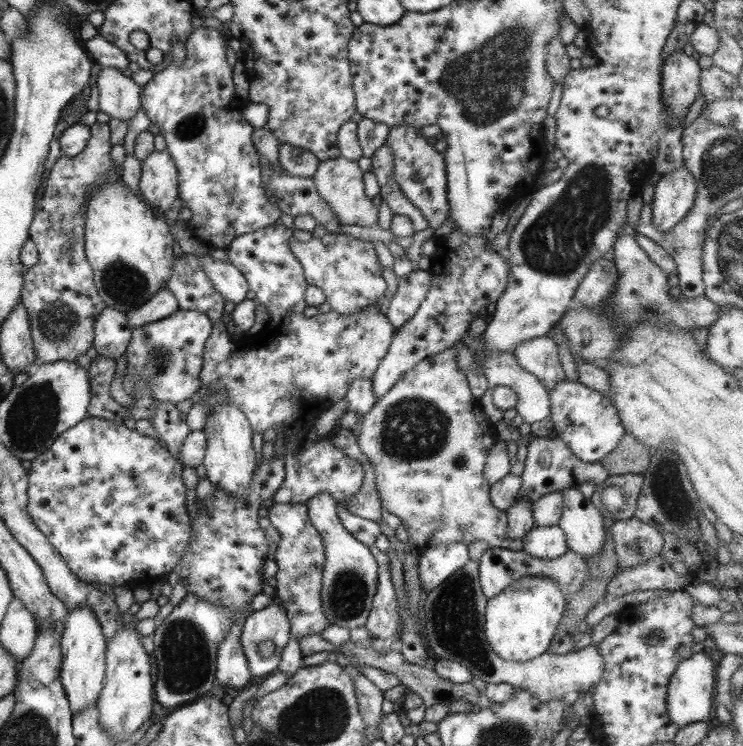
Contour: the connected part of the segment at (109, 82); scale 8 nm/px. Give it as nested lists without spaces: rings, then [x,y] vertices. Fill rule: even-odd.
[[[102,68],[92,84],[97,87],[98,111],[115,120],[131,120],[140,108],[140,86],[117,68]]]

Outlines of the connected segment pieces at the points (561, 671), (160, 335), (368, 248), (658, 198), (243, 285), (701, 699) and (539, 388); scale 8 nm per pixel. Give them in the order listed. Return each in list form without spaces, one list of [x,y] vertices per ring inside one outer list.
[[[468,559],[459,570],[450,574],[441,584],[428,590],[420,602],[421,628],[424,642],[439,659],[452,661],[469,670],[471,677],[486,684],[503,682],[515,689],[529,691],[537,701],[545,704],[555,699],[578,693],[591,692],[603,674],[603,659],[596,646],[587,646],[563,656],[548,650],[527,662],[507,662],[492,652],[484,636],[484,612],[487,598],[478,581],[478,561]]]
[[[179,308],[171,316],[131,328],[130,341],[122,354],[125,358],[125,371],[121,378],[121,388],[132,394],[134,386],[140,380],[144,380],[150,382],[152,400],[169,404],[187,400],[200,388],[202,354],[211,329],[212,324],[206,314],[193,309]]]
[[[332,231],[319,239],[311,237],[307,242],[299,242],[291,237],[289,244],[292,255],[302,266],[305,283],[319,288],[330,310],[337,314],[348,315],[360,311],[363,307],[373,305],[375,299],[387,291],[381,271],[377,268],[373,244],[369,241]]]
[[[683,166],[662,176],[654,186],[650,204],[653,227],[663,233],[671,231],[691,209],[695,192],[695,181]]]
[[[209,255],[196,256],[201,270],[209,279],[213,289],[227,302],[237,304],[245,300],[249,288],[241,271],[232,264],[214,259]]]
[[[703,652],[692,654],[690,658],[681,659],[675,672],[671,674],[667,683],[666,704],[667,716],[678,728],[682,726],[705,721],[711,710],[711,697],[715,684],[715,667],[708,655]]]
[[[510,352],[487,353],[478,366],[489,387],[504,386],[515,391],[514,407],[523,423],[533,424],[548,418],[550,410],[546,388],[521,368]]]

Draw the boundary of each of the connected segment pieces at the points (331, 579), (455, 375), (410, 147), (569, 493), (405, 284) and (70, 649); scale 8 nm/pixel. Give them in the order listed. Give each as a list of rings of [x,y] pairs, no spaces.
[[[328,492],[316,494],[306,502],[306,511],[311,526],[319,533],[319,538],[322,540],[324,560],[319,600],[321,610],[328,618],[329,625],[353,629],[366,624],[380,567],[369,548],[347,533],[341,525],[335,506]]]
[[[459,343],[420,360],[405,373],[405,376],[399,379],[381,398],[375,401],[371,410],[366,412],[366,415],[361,418],[361,425],[356,441],[362,455],[370,462],[372,466],[373,482],[377,491],[378,499],[382,510],[390,512],[399,518],[405,527],[407,540],[411,554],[415,558],[419,558],[428,548],[439,544],[449,544],[453,542],[463,543],[465,546],[471,542],[485,542],[487,548],[497,548],[502,546],[502,542],[506,540],[506,514],[505,511],[497,510],[491,506],[489,500],[488,488],[489,484],[483,478],[482,470],[485,464],[490,448],[495,441],[492,437],[493,425],[485,418],[481,412],[481,407],[478,399],[470,393],[468,382],[465,375],[460,371],[456,363],[456,352],[459,348]]]
[[[400,124],[391,128],[387,135],[385,146],[391,148],[393,156],[393,182],[399,186],[403,196],[419,210],[428,227],[437,231],[449,216],[447,204],[447,173],[443,154],[435,152],[433,146],[425,138],[417,135],[419,128]]]
[[[575,486],[559,490],[563,493],[562,513],[557,526],[565,535],[568,550],[588,559],[602,550],[605,542],[604,519]]]
[[[415,269],[408,276],[397,279],[397,290],[390,299],[387,312],[384,314],[394,330],[415,314],[431,287],[431,275],[428,270]]]
[[[84,605],[83,608],[73,608],[68,613],[64,628],[61,630],[59,680],[65,691],[65,697],[69,701],[72,715],[91,707],[102,691],[106,642],[101,633],[101,625],[98,620],[95,620],[90,608]]]

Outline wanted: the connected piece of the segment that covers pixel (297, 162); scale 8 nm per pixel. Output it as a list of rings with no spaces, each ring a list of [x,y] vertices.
[[[287,144],[278,145],[279,165],[289,176],[310,179],[314,176],[318,160],[307,150],[291,147]]]

